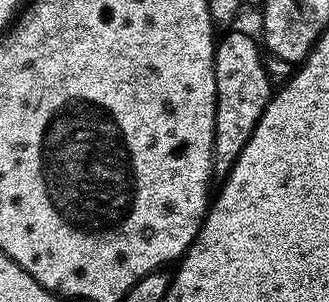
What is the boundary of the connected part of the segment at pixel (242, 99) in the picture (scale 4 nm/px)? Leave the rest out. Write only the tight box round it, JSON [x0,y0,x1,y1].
[212,32,274,174]

